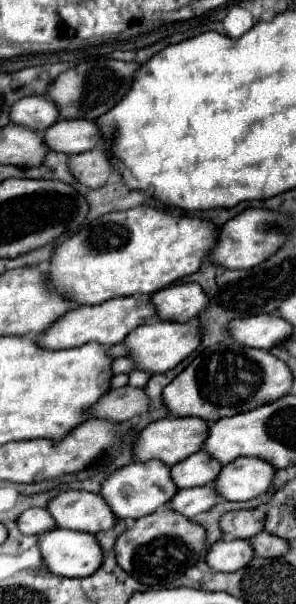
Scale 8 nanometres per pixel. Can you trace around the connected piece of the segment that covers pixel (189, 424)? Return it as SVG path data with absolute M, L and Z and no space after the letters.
M192 416L164 418L164 420L156 420L156 424L148 424L140 432L140 436L134 444L134 456L140 462L146 462L146 460L154 458L154 460L162 460L168 466L174 466L174 464L186 460L188 456L200 452L206 438L208 438L208 424L202 418L192 418Z

